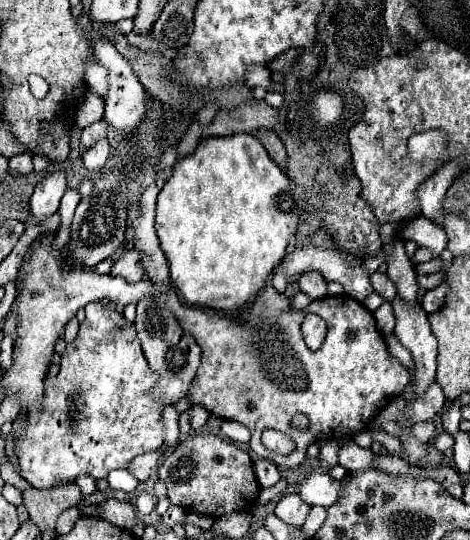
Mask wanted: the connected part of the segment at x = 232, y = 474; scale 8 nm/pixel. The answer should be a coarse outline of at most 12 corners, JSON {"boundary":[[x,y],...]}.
{"boundary":[[215,435],[161,463],[171,505],[217,519],[249,511],[259,483],[247,451]]}

